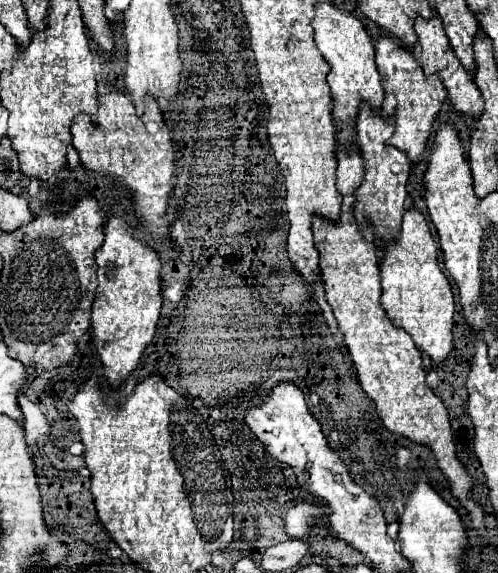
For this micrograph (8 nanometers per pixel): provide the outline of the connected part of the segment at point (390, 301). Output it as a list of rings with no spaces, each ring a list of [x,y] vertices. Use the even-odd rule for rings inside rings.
[[[409,208],[403,216],[403,228],[397,242],[385,248],[381,270],[383,296],[381,304],[385,314],[397,328],[403,328],[415,342],[415,346],[427,354],[433,364],[441,364],[451,352],[453,340],[453,314],[455,300],[437,260],[437,242],[417,208]]]

